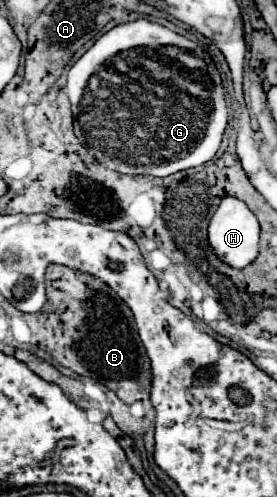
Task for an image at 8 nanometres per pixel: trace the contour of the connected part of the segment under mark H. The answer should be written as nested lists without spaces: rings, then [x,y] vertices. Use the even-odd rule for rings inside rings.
[[[224,198],[214,212],[208,226],[208,242],[212,250],[232,268],[246,268],[258,256],[258,240],[260,240],[260,224],[254,212],[238,198]]]

